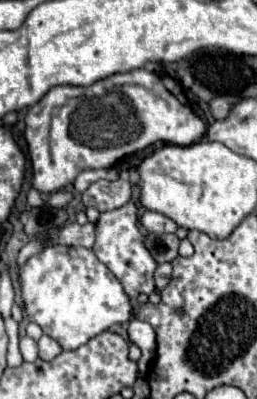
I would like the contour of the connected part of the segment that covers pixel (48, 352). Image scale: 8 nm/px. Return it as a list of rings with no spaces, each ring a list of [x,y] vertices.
[[[42,335],[42,339],[38,341],[38,347],[40,347],[40,359],[44,361],[52,361],[56,355],[62,353],[62,347],[48,335]]]

